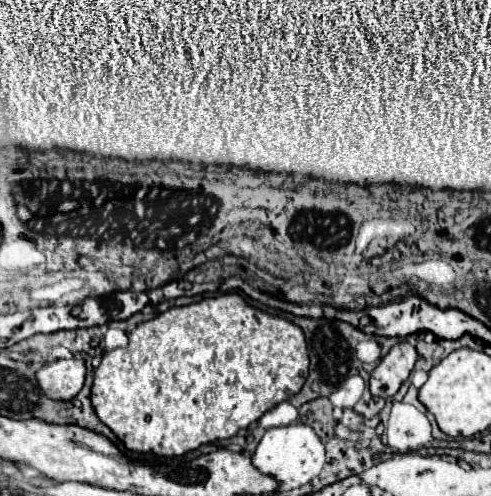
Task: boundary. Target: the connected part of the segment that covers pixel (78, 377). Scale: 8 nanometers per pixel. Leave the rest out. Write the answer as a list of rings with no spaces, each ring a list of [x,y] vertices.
[[[69,358],[69,360],[55,360],[53,364],[45,364],[37,372],[37,382],[47,398],[69,402],[83,388],[85,362],[79,358]]]

